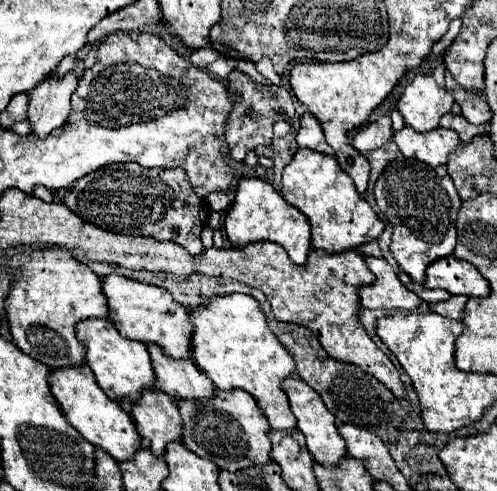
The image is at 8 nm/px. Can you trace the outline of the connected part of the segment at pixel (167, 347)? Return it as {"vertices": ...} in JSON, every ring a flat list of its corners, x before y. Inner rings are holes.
{"vertices":[[108,274,102,278,102,292,108,300,108,318,118,332,126,338,140,342,154,342,172,358,190,358,190,332,188,310,176,302,164,288,130,280,120,274]]}

